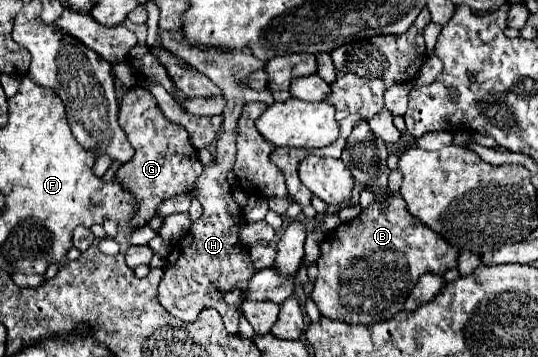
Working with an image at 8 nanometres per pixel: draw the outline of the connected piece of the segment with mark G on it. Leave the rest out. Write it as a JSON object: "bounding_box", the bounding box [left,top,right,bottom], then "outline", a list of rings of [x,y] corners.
{"bounding_box":[113,88,203,228],"outline":[[[129,88],[129,90],[123,94],[121,106],[119,106],[119,126],[125,130],[131,146],[135,148],[135,156],[133,156],[127,164],[119,166],[119,170],[115,172],[113,180],[115,180],[121,188],[125,188],[127,192],[131,192],[131,194],[135,196],[137,212],[135,212],[135,216],[131,218],[129,228],[141,228],[141,226],[145,226],[145,224],[155,216],[157,206],[159,206],[163,200],[173,198],[173,196],[177,196],[177,194],[187,194],[187,192],[193,190],[195,180],[197,180],[199,174],[203,172],[203,164],[197,160],[197,150],[191,146],[187,130],[185,130],[183,126],[179,126],[179,124],[169,122],[169,120],[163,116],[163,112],[159,110],[155,98],[153,98],[147,90],[143,90],[143,88],[137,88],[137,90],[135,90],[135,88]]]}

